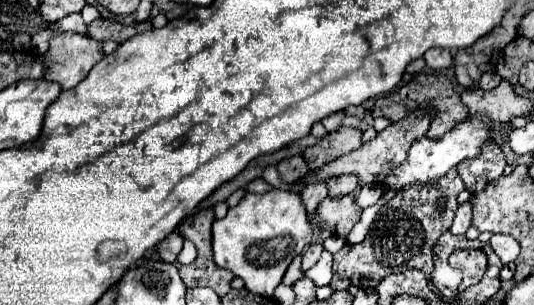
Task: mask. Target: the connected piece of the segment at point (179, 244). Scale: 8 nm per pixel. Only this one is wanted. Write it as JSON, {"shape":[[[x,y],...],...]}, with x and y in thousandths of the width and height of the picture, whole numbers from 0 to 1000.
{"shape":[[[324,761],[309,787],[298,793],[294,826],[298,826],[301,852],[309,852],[309,859],[331,859],[331,833],[339,826],[339,813],[343,813],[343,780],[331,761]]]}

